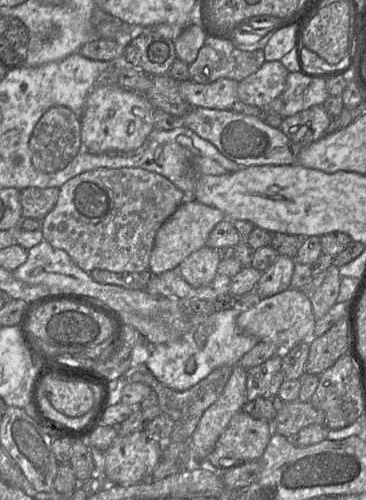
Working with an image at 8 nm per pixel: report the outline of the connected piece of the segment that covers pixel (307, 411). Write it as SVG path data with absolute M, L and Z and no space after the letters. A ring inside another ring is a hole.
M277 397L272 400L277 409L275 418L269 422L272 423L273 433L290 438L307 426L314 424L326 426L325 414L310 402L300 400L284 402Z

